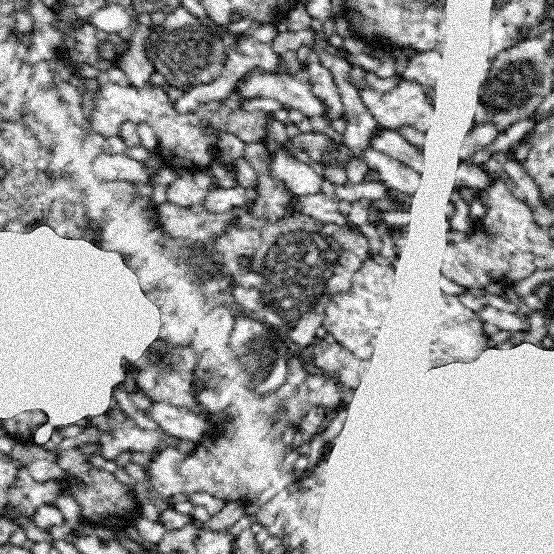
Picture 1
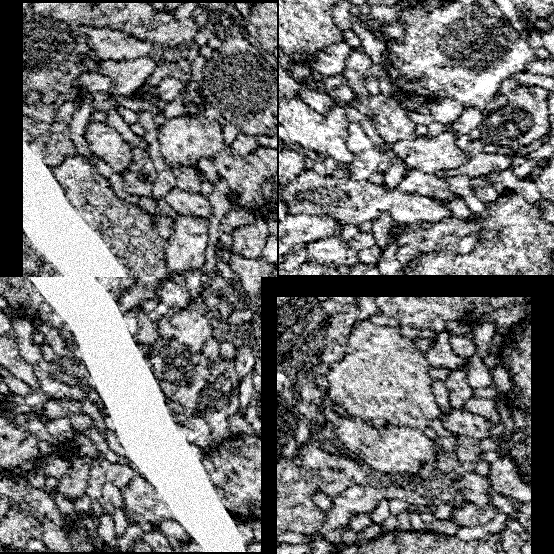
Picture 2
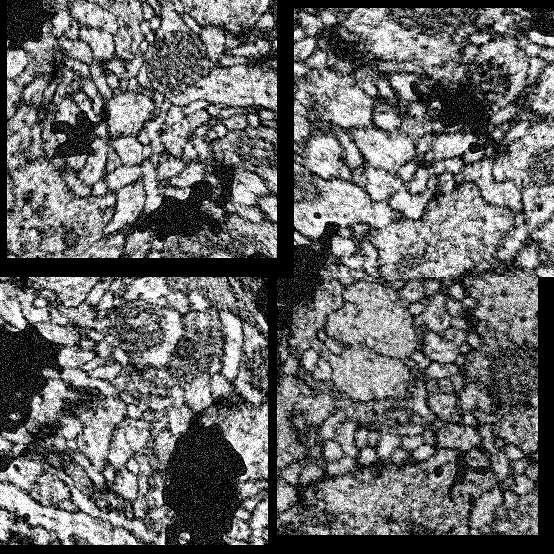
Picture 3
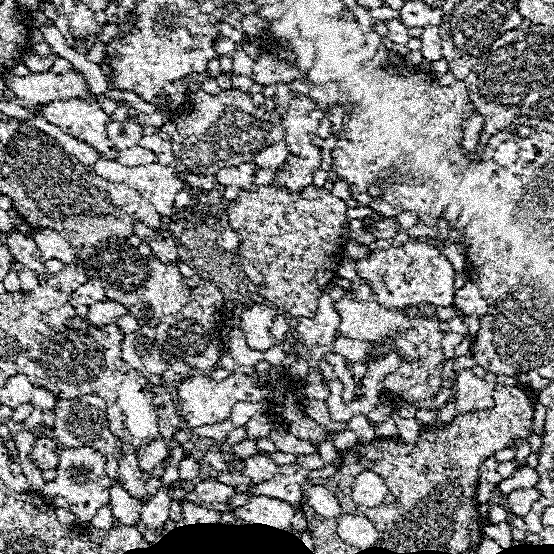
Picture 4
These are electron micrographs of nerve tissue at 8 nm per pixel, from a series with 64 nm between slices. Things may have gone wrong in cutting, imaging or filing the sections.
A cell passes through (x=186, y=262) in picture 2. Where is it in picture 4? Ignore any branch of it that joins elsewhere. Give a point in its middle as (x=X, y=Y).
(x=136, y=156)

